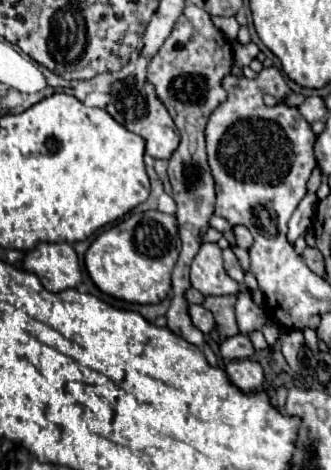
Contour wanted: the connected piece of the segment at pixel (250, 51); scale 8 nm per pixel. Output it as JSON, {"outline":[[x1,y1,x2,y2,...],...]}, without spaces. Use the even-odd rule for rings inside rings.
{"outline":[[252,42,248,46,242,46,242,44,232,44,232,46,234,46,234,62,240,68,249,66,252,58,256,58,258,54,258,46]]}

